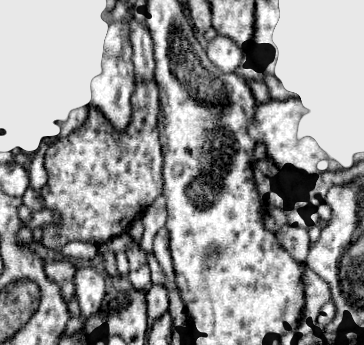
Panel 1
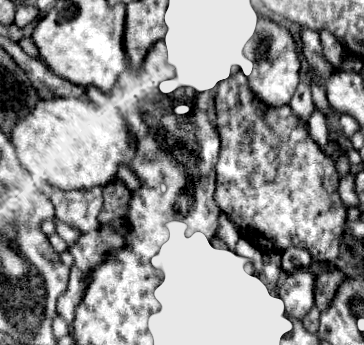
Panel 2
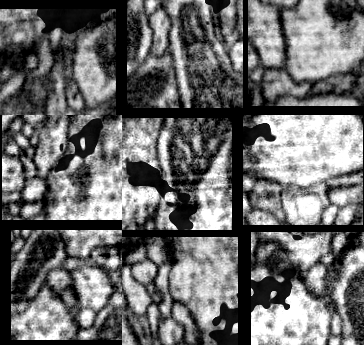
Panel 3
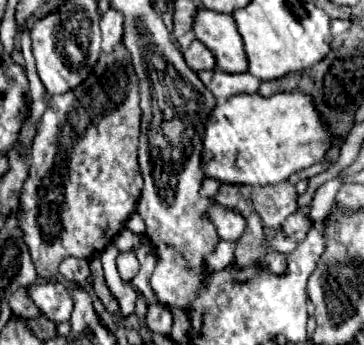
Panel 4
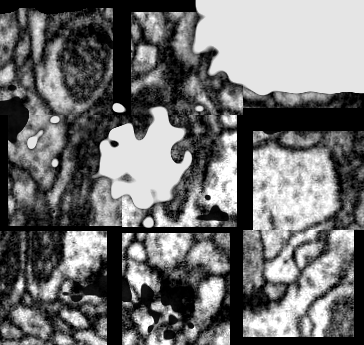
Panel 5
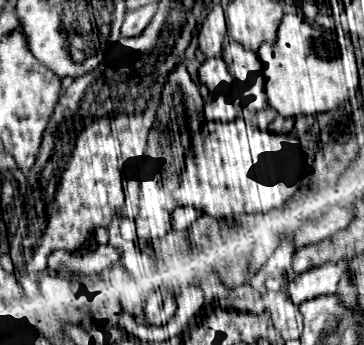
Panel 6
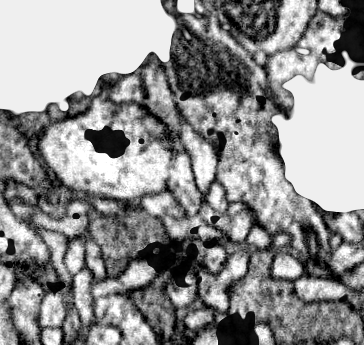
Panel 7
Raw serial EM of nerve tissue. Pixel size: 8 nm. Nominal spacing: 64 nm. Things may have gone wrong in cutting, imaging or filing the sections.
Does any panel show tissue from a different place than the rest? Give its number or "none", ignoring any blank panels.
none

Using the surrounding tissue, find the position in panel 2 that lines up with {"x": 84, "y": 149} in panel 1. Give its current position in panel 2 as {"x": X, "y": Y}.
{"x": 293, "y": 157}

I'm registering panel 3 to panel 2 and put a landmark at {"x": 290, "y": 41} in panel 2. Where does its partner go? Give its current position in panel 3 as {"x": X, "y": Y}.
{"x": 87, "y": 51}

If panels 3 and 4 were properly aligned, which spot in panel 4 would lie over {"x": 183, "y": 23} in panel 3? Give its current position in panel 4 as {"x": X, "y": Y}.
{"x": 132, "y": 30}

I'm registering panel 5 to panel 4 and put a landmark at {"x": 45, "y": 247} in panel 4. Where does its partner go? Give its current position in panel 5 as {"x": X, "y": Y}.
{"x": 42, "y": 271}

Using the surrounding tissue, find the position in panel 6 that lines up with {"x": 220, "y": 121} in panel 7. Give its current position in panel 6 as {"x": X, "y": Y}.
{"x": 115, "y": 139}

